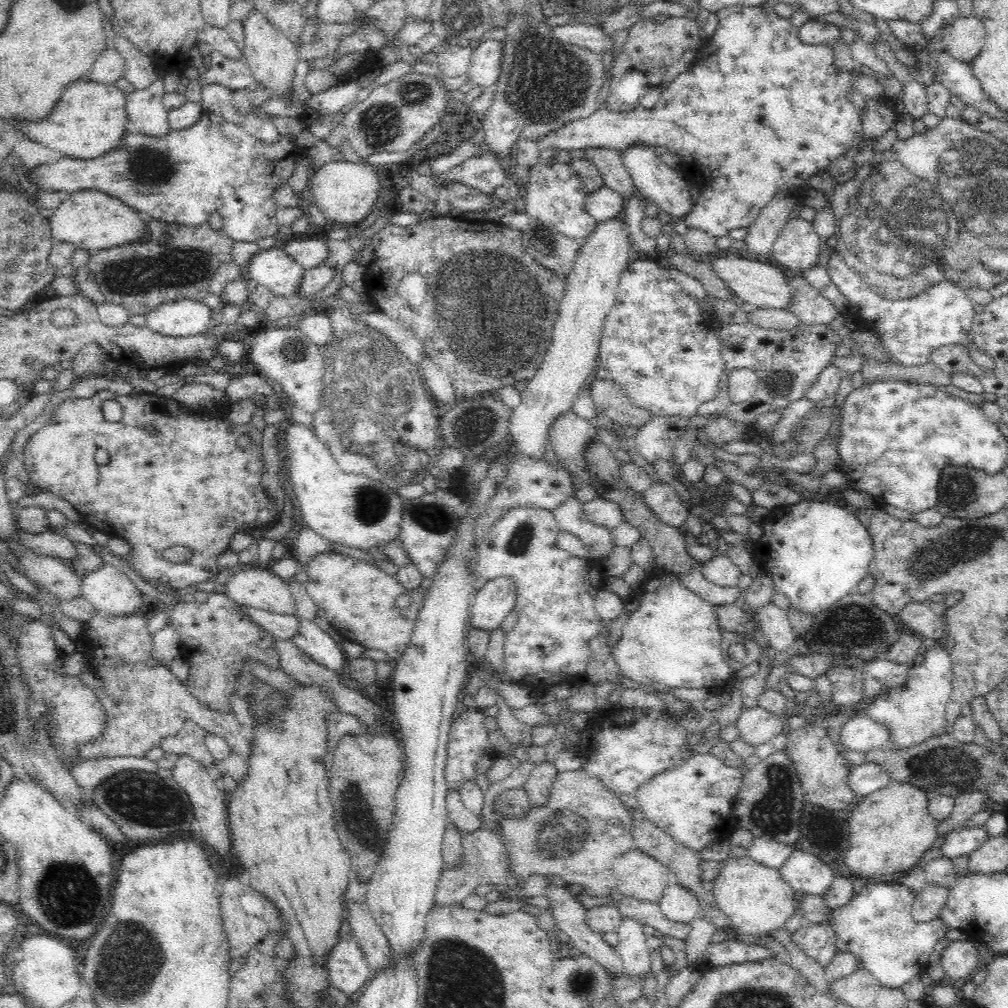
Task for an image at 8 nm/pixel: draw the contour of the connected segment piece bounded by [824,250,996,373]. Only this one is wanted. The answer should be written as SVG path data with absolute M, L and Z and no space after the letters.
M836 250L829 254L824 267L830 281L838 287L840 294L848 299L848 308L844 314L846 319L851 318L856 329L870 330L882 339L882 347L891 359L887 362L904 367L918 367L932 362L930 355L936 349L960 345L965 348L965 354L968 354L977 367L988 373L994 372L996 365L992 356L971 342L973 318L978 307L968 298L964 288L953 280L942 279L938 284L928 286L923 292L892 300L872 292L868 284L846 264Z

